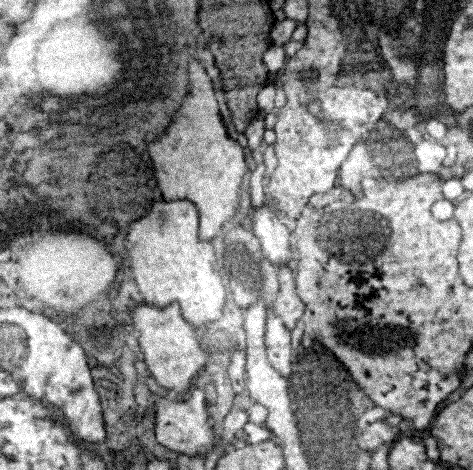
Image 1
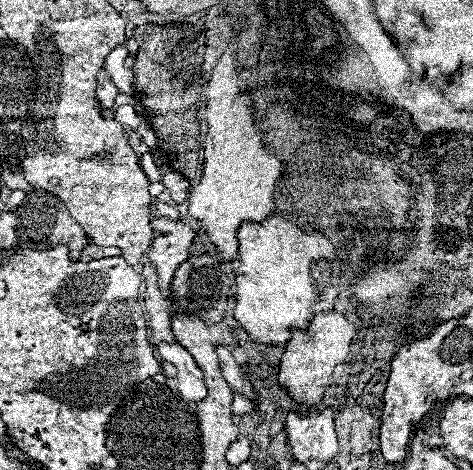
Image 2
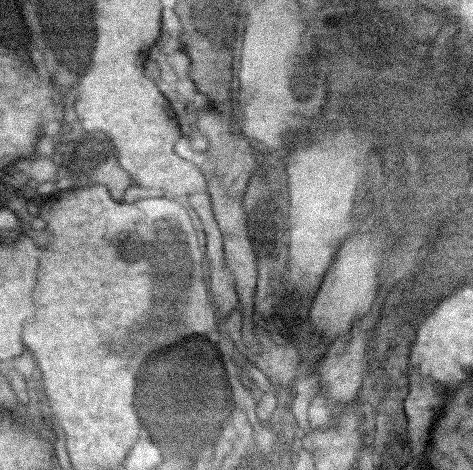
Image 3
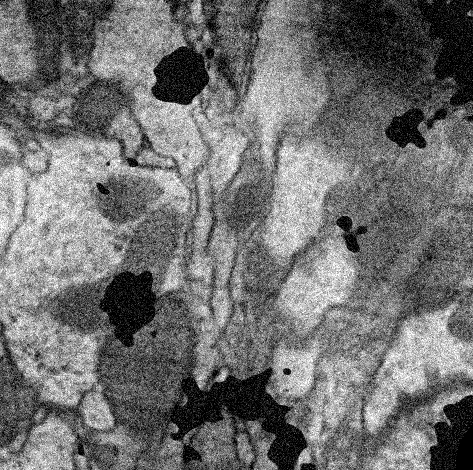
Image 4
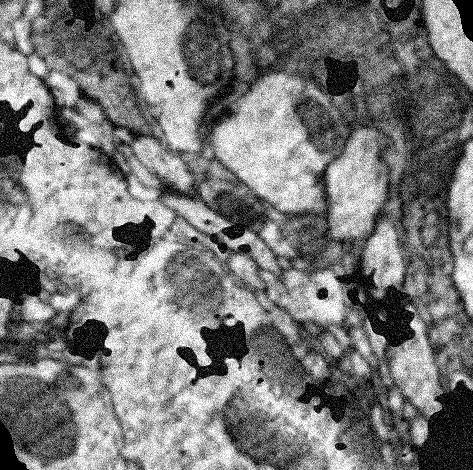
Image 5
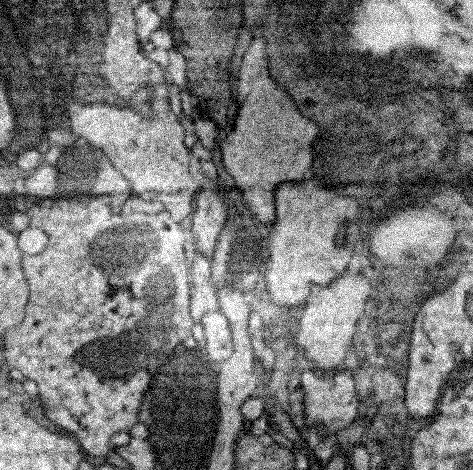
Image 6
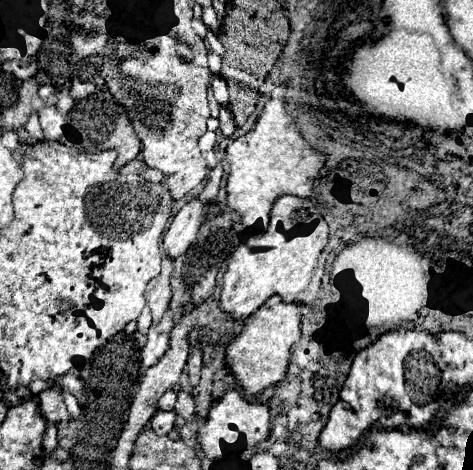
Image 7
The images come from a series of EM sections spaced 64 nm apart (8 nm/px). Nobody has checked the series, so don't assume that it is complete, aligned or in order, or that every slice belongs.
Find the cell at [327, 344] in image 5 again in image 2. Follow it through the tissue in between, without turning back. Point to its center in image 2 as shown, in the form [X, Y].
[239, 452]

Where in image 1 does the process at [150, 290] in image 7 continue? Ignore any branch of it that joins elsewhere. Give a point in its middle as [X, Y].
[287, 307]

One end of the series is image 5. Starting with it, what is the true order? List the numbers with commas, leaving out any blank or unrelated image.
5, 3, 4, 2, 6, 1, 7

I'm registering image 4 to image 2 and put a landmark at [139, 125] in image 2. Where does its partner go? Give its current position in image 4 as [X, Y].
[202, 24]

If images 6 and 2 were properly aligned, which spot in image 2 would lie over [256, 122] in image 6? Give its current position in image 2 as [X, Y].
[222, 171]

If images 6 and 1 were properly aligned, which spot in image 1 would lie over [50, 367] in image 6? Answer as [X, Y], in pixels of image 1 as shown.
[446, 339]

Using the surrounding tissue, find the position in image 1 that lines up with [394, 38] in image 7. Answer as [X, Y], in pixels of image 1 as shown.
[92, 21]

